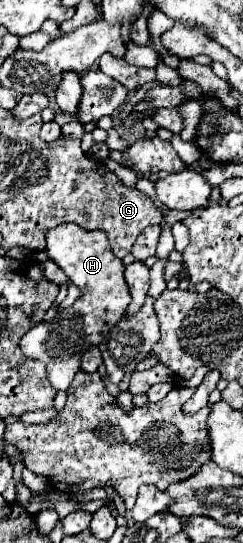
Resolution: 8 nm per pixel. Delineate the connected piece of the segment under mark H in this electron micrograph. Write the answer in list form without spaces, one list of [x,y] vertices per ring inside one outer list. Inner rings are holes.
[[[63,224],[47,232],[47,256],[65,276],[83,292],[83,296],[69,308],[33,326],[19,342],[19,348],[29,358],[45,362],[49,382],[55,390],[67,390],[73,376],[81,370],[81,358],[91,346],[99,346],[109,330],[123,318],[121,312],[129,306],[129,290],[123,278],[123,262],[113,256],[107,236],[101,230],[89,232],[79,224]]]

